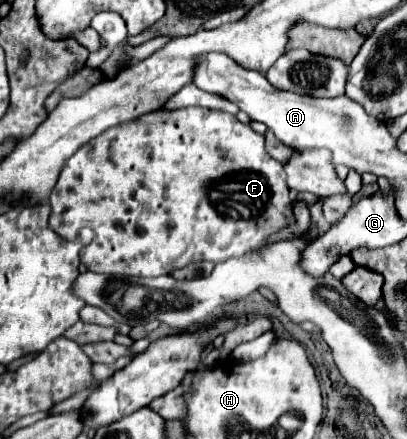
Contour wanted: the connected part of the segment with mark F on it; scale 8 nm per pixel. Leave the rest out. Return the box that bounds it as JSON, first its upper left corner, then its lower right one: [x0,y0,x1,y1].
[49,108,293,278]

